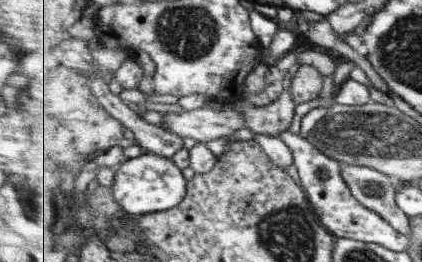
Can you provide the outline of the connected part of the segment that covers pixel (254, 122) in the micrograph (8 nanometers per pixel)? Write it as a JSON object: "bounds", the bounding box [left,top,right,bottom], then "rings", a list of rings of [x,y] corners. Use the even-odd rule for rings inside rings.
{"bounds":[235,59,303,137],"rings":[[[301,59],[297,61],[297,66],[292,69],[285,79],[284,92],[281,97],[269,105],[257,107],[247,103],[244,99],[235,102],[235,108],[247,118],[247,127],[251,132],[261,135],[273,135],[279,137],[281,131],[287,131],[293,121],[295,121],[295,113],[297,113],[297,102],[291,94],[291,81],[296,75],[296,71],[301,68],[303,63]]]}

